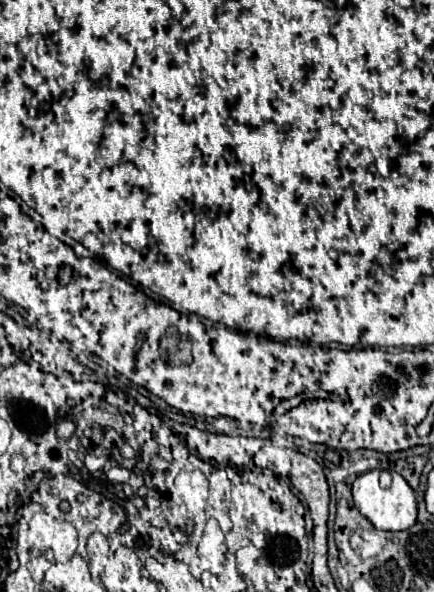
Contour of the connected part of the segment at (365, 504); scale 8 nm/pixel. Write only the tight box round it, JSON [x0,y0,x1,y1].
[351,470,417,532]

